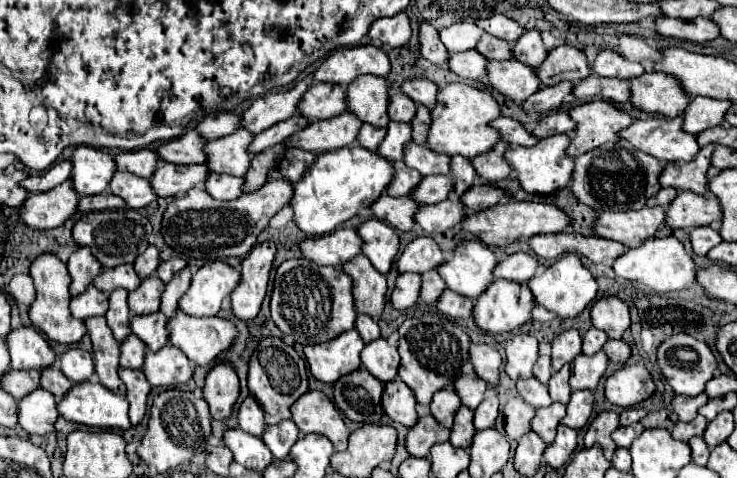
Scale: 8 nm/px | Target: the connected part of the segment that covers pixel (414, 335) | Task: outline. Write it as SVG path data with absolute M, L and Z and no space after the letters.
M422 314L418 318L408 318L398 328L398 332L400 332L398 352L402 356L398 376L414 392L418 404L430 404L434 392L446 388L450 382L462 376L460 368L466 362L470 336L460 326L456 326L454 322L446 320L440 314Z

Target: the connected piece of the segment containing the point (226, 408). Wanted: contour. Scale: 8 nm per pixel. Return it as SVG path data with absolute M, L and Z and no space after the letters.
M228 362L216 364L208 376L204 386L204 400L210 406L210 414L214 420L226 420L232 414L232 408L238 400L240 384L238 376Z

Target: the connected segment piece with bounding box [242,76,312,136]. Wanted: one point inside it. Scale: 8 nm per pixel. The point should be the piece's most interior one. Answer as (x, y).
(275, 106)

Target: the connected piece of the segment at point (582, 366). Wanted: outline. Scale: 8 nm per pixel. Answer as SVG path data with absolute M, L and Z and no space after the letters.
M598 352L594 356L584 356L584 354L578 356L572 362L572 376L570 376L572 390L596 390L606 368L608 368L608 358L604 352Z

